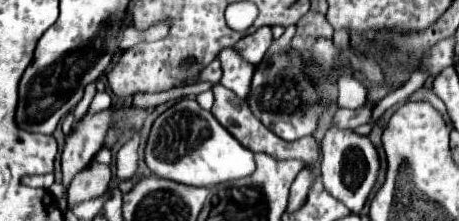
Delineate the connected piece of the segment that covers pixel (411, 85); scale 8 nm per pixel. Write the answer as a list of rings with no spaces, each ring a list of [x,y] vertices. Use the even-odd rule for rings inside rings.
[[[417,70],[417,74],[413,74],[411,80],[409,80],[401,90],[389,94],[387,98],[383,98],[383,100],[377,104],[377,108],[373,110],[373,122],[375,122],[389,106],[393,106],[393,104],[397,104],[397,102],[401,102],[401,100],[407,100],[417,88],[421,88],[421,86],[425,84],[427,78],[429,78],[429,74],[421,74],[421,70]]]

